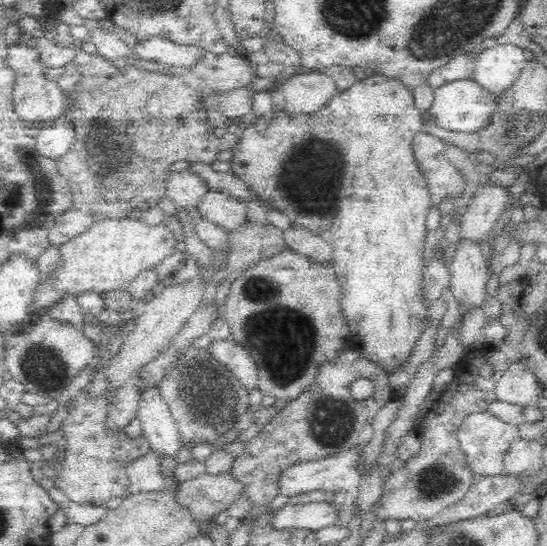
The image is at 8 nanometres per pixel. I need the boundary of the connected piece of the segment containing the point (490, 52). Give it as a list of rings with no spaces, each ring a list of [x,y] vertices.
[[[496,44],[478,51],[473,80],[498,98],[515,84],[526,62],[526,52],[518,44]]]

